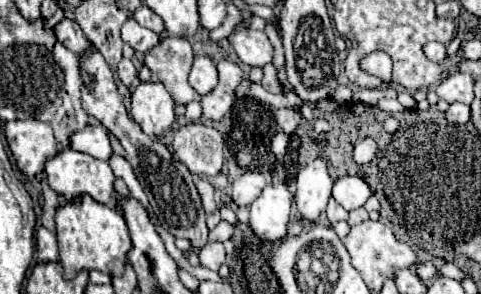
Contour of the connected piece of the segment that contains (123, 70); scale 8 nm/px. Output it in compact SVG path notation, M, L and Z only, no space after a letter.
M123 58L123 60L119 62L117 74L119 74L121 82L123 82L127 88L131 88L131 86L137 82L137 68L133 66L133 62L131 62L129 58Z

